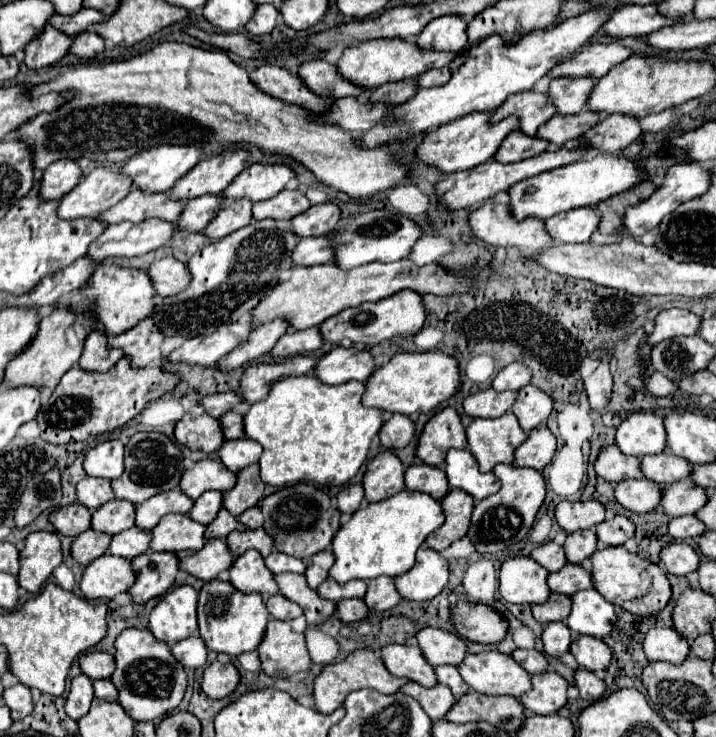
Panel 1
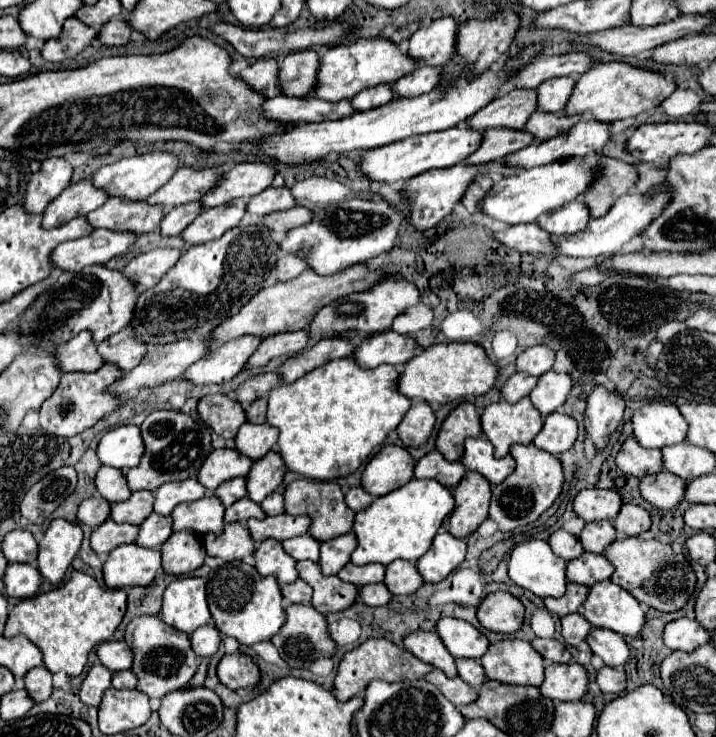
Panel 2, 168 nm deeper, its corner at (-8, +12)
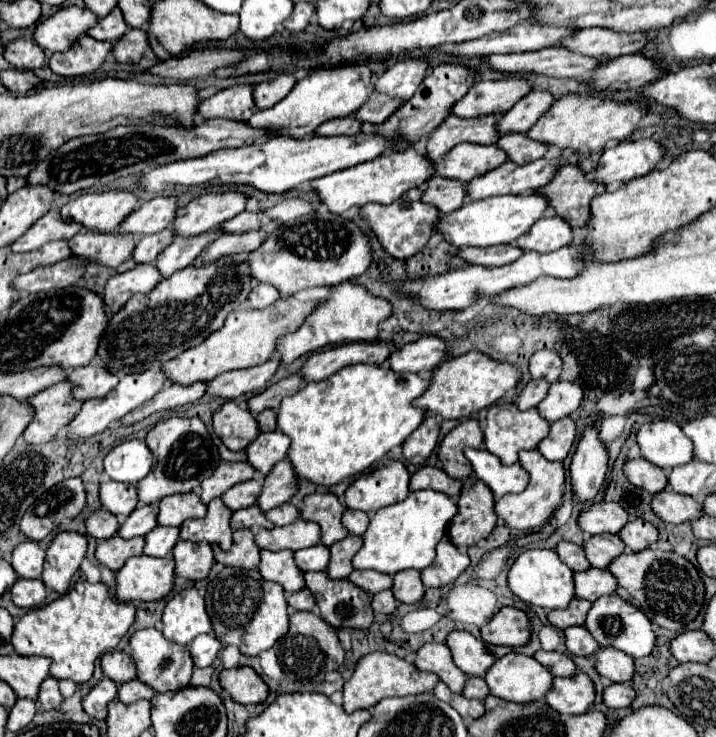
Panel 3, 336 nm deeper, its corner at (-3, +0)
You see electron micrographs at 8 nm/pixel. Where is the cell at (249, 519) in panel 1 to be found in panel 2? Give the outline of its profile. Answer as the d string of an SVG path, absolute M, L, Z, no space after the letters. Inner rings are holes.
M273 492L271 496L267 496L261 502L261 508L269 514L269 516L277 516L285 512L285 502L283 502L283 494L281 492Z

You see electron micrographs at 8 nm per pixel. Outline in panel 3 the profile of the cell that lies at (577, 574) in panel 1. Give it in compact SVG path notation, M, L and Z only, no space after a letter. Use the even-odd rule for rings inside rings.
M588 568L584 572L574 574L574 586L576 586L576 598L594 602L604 594L612 594L616 590L616 580L608 570Z

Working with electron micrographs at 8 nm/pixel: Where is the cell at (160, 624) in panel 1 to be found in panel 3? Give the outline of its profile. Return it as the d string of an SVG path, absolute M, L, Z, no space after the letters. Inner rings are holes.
M186 588L166 602L162 612L166 640L188 646L200 634L212 634L212 624L206 614L204 598L196 588Z

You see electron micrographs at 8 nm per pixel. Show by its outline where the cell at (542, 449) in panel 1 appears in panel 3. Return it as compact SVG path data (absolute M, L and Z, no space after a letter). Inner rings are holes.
M562 418L550 424L550 434L538 444L538 450L542 452L542 456L546 456L546 460L562 462L572 448L574 436L576 436L574 422L570 418Z

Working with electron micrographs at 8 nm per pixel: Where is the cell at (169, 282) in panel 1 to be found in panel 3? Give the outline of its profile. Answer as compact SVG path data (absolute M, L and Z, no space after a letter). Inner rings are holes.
M138 264L132 270L116 274L108 280L104 290L104 304L110 312L118 312L134 294L148 294L162 280L154 264Z

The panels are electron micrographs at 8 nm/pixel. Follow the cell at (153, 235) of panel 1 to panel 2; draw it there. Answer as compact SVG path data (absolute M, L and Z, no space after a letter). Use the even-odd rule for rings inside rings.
M93 230L91 236L69 240L59 244L49 260L55 270L79 272L91 264L105 264L117 254L123 254L133 246L139 236L131 232L111 232L111 230Z

